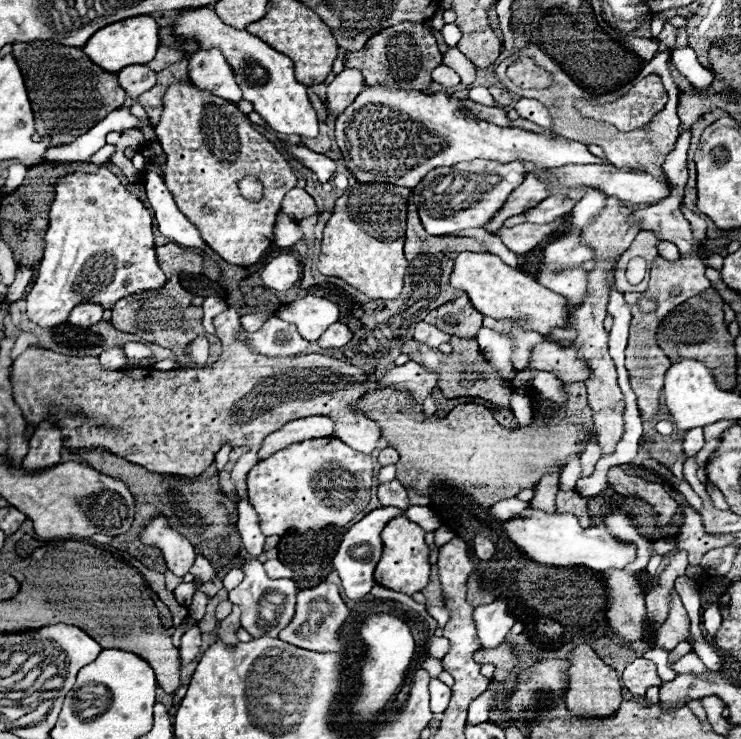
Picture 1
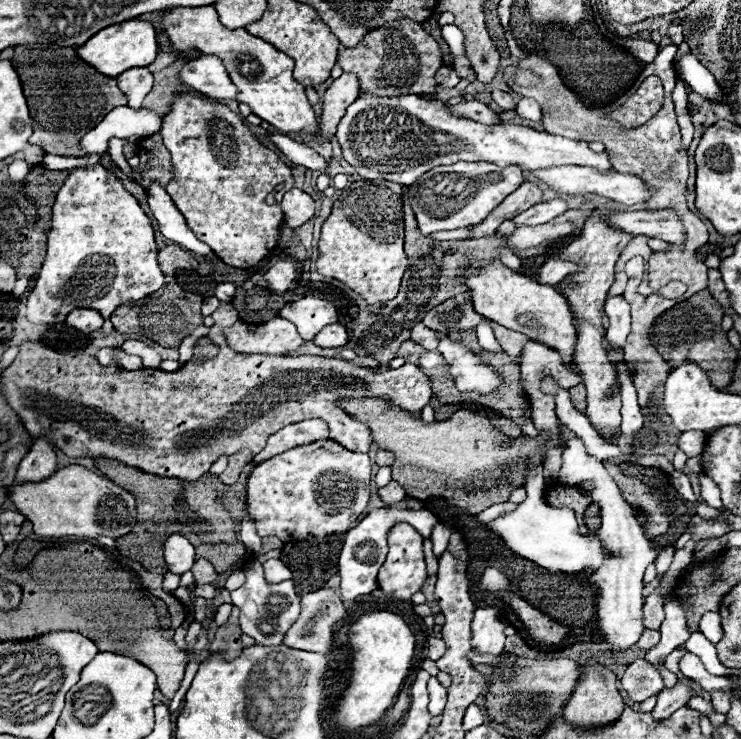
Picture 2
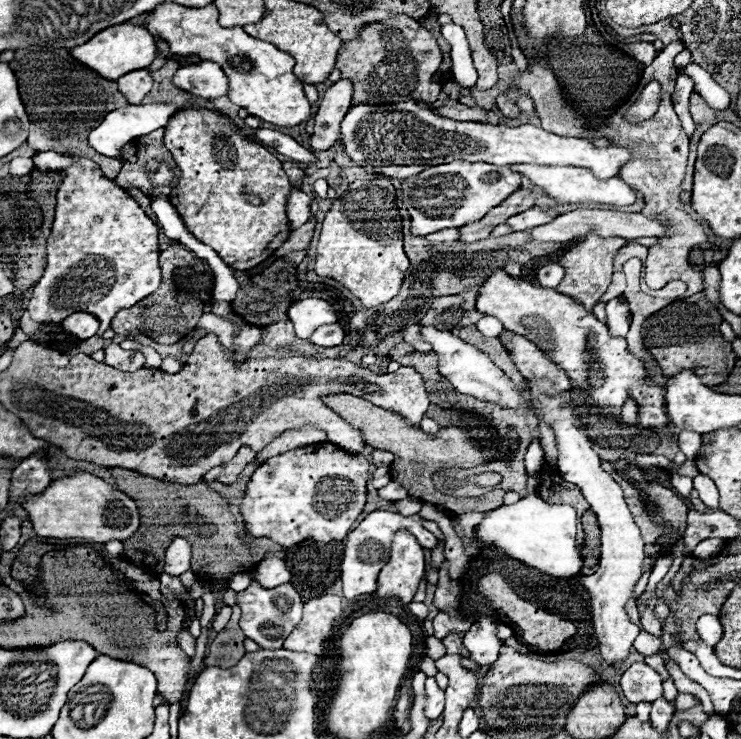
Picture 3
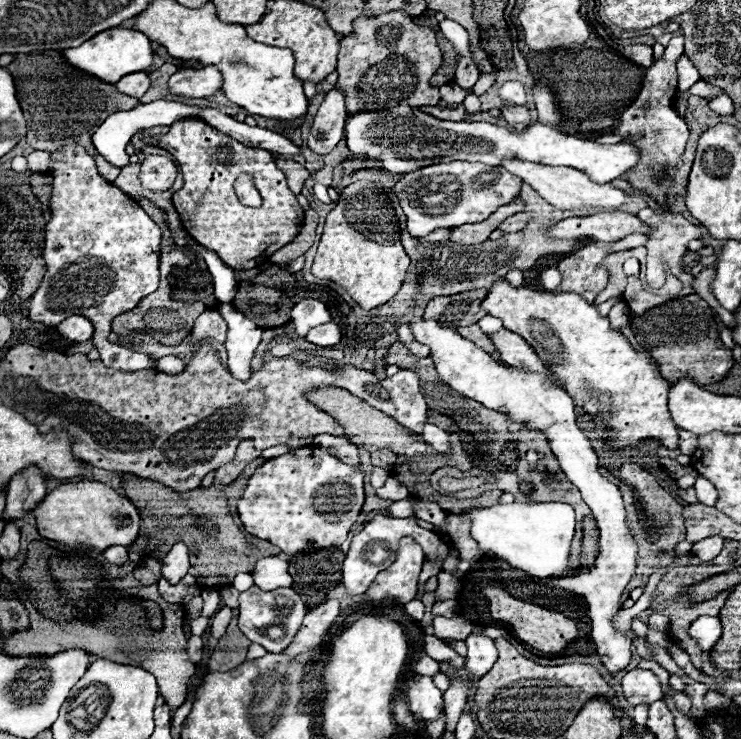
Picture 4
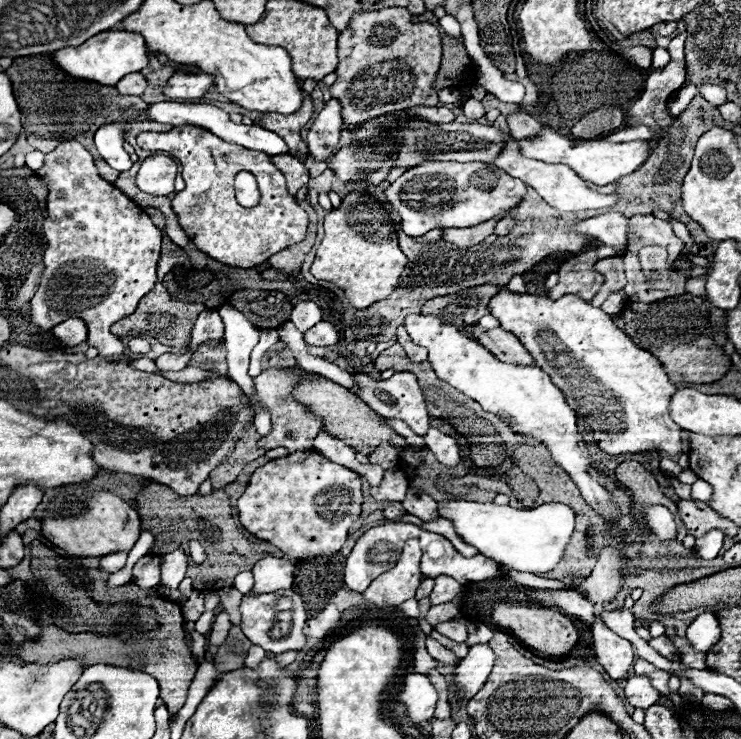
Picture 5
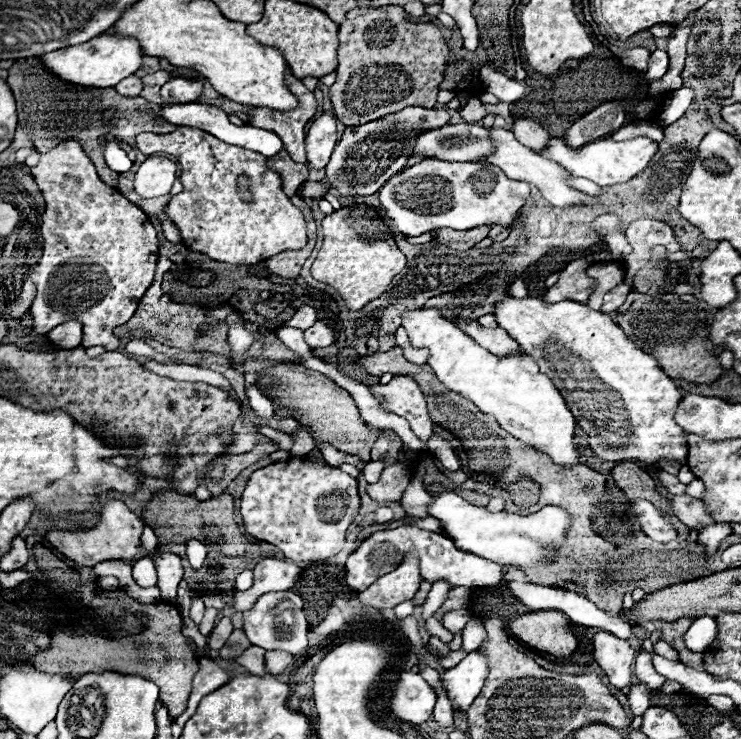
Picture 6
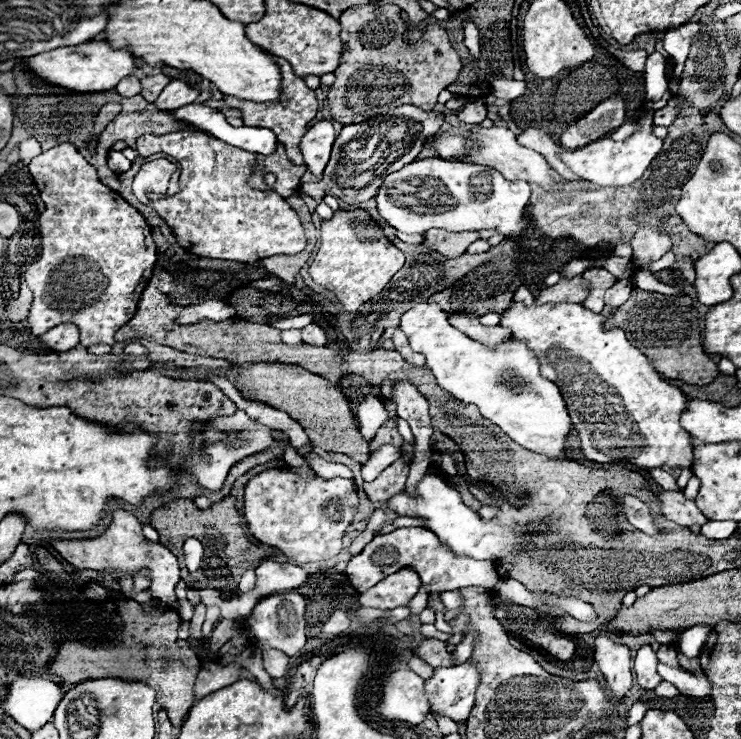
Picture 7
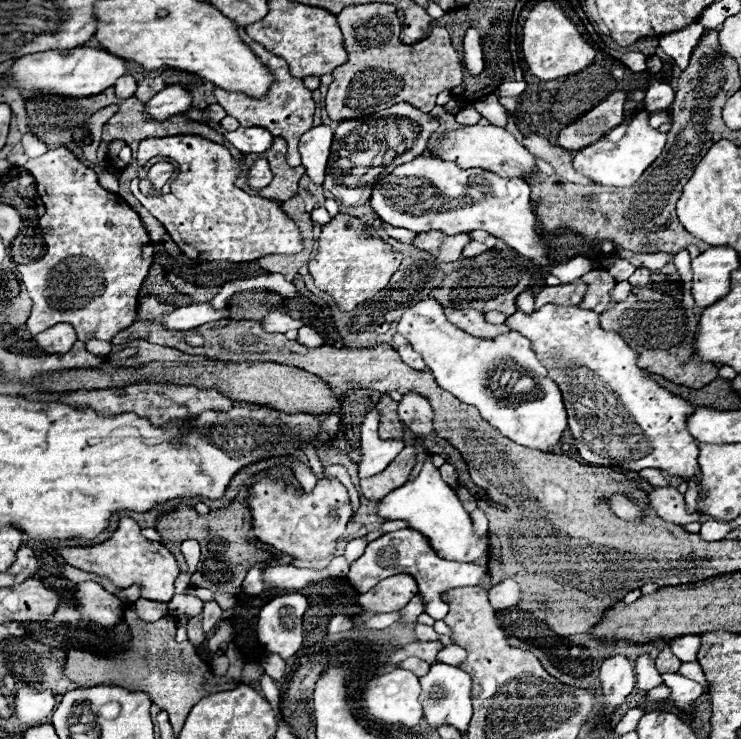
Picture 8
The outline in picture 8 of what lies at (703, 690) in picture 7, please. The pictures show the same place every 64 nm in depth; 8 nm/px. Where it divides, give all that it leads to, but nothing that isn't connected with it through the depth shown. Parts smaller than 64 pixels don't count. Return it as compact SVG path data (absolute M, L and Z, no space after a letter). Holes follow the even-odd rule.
M662 674L664 684L670 688L668 702L672 702L680 712L692 714L694 712L694 702L702 694L702 686L690 678L678 676L678 674Z

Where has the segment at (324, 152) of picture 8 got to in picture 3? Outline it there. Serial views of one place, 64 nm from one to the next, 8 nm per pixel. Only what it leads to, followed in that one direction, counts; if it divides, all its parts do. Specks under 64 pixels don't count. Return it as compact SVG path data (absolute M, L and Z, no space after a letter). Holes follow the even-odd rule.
M338 80L330 86L320 102L314 118L314 132L310 136L310 146L314 152L330 150L340 140L340 124L350 108L352 82Z

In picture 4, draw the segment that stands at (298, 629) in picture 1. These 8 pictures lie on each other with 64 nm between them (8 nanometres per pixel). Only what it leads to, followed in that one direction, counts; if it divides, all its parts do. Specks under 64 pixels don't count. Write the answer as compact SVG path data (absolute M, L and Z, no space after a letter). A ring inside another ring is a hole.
M326 600L324 604L308 610L308 614L304 616L302 628L296 634L296 640L284 652L288 656L298 656L302 652L316 650L320 646L322 638L328 634L330 626L336 622L338 614L340 614L338 600Z

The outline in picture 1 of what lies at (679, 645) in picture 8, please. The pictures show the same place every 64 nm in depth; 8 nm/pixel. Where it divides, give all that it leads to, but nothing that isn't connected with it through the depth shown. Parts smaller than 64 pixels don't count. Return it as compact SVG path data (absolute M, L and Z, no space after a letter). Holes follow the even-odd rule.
M710 606L710 608L704 612L704 616L702 616L702 624L704 624L704 632L706 632L706 636L716 638L716 632L718 632L718 628L720 628L720 620L722 620L722 616L720 616L718 606Z

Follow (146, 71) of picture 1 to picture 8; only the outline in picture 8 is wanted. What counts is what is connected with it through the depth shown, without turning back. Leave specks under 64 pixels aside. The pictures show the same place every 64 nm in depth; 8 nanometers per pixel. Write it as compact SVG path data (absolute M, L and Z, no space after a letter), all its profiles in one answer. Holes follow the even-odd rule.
M130 74L122 76L122 78L114 84L114 92L116 92L116 96L118 96L120 100L132 98L134 92L136 92L136 80L134 80L134 76L130 76Z

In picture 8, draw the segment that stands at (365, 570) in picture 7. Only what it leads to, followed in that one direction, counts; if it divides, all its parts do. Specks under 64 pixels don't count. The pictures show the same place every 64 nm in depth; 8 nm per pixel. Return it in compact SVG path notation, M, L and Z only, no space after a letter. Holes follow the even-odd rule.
M402 528L390 534L384 534L380 538L376 538L374 542L370 542L366 546L366 552L362 554L362 558L358 558L348 572L348 582L360 592L368 592L370 588L374 588L380 580L388 578L388 576L396 576L400 572L408 572L410 576L414 576L416 584L418 584L418 594L424 600L426 606L426 614L430 614L434 620L442 620L446 616L446 602L440 600L440 592L450 590L450 588L462 588L462 586L478 586L482 582L488 582L488 568L486 566L476 566L474 562L452 562L452 560L444 560L438 558L436 552L430 548L426 536L422 536L416 530L410 528Z

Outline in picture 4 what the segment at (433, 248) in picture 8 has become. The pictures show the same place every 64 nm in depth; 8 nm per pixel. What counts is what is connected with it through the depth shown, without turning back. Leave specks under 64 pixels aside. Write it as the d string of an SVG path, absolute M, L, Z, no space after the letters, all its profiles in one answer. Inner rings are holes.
M516 198L512 204L498 208L498 210L496 210L488 220L484 220L484 222L466 224L466 226L454 228L452 234L450 234L450 240L456 242L456 244L464 244L464 246L468 246L468 244L480 244L480 242L488 240L488 236L498 228L498 224L500 224L504 218L508 218L508 216L512 216L512 214L518 214L522 208L524 208L522 200Z

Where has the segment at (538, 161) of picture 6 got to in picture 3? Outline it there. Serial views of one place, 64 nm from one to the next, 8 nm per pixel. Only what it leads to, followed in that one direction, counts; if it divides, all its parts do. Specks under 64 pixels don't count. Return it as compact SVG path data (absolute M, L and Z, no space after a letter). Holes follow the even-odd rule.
M512 164L510 166L514 172L520 172L526 176L534 186L538 186L544 194L556 200L556 204L584 204L584 202L594 202L594 204L610 204L610 206L630 206L636 202L636 192L618 176L608 178L608 180L598 180L592 176L590 170L586 168L576 168L576 166L532 166L532 164Z

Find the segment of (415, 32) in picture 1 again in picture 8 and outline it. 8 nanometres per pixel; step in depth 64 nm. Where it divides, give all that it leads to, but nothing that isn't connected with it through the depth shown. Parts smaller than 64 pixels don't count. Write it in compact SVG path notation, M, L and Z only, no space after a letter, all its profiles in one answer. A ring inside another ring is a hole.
M354 4L352 8L344 8L344 12L340 12L338 16L338 26L342 28L344 46L348 50L350 60L332 72L332 84L328 86L328 94L326 94L328 116L336 122L362 118L380 112L384 108L390 108L396 102L408 102L422 112L430 112L436 106L436 96L440 92L452 90L462 84L464 78L462 64L450 42L446 28L436 26L430 30L430 34L424 40L416 44L402 44L400 42L402 24L396 14L396 6L392 4Z

